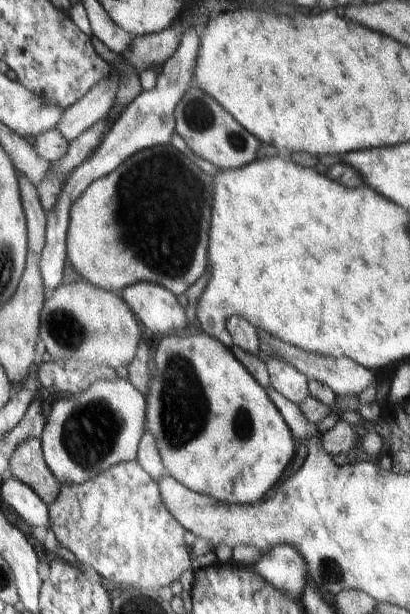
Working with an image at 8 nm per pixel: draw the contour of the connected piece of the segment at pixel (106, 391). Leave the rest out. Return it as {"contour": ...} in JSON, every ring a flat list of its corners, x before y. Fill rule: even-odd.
{"contour":[[96,380,85,391,67,395,64,399,54,398,51,413,46,418,46,425,40,436,43,460,53,476,64,487,68,484,80,485,95,475,106,471,113,465,136,460,138,444,147,431,145,413,147,410,145,397,129,380]]}

